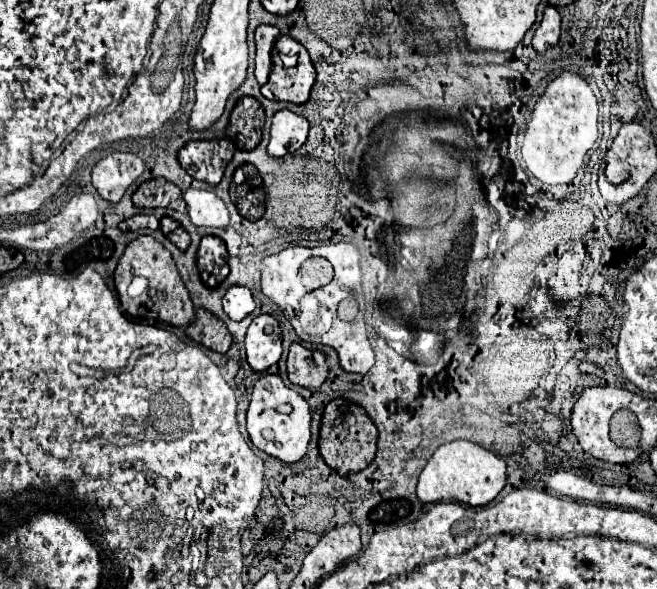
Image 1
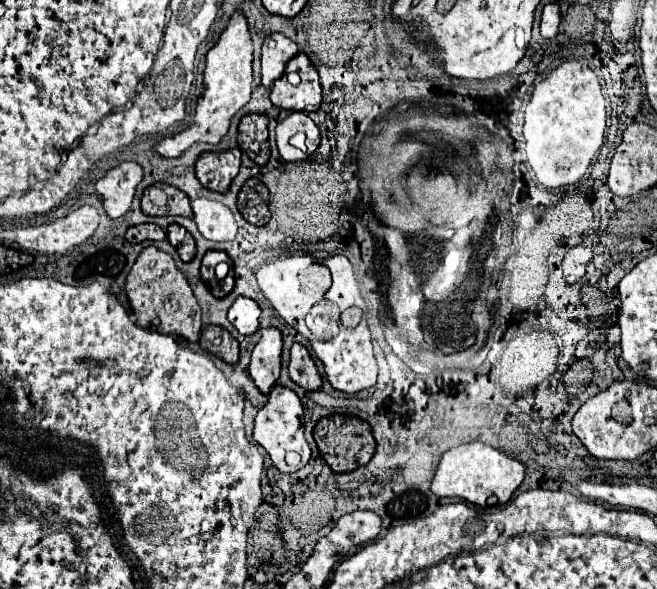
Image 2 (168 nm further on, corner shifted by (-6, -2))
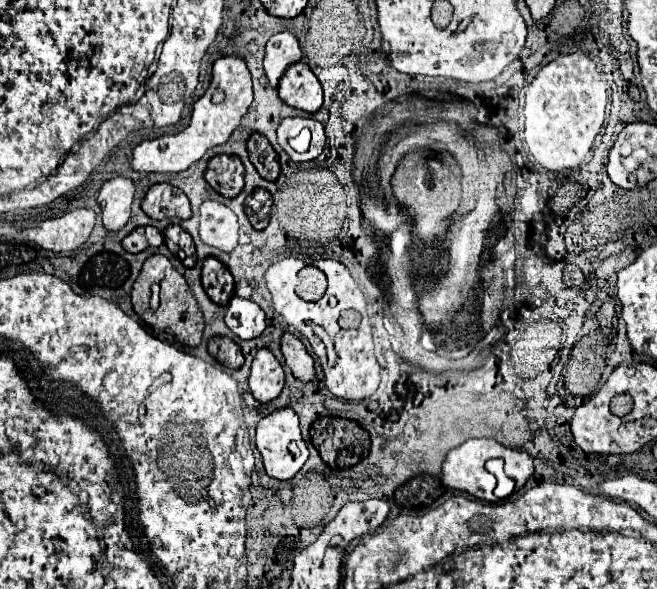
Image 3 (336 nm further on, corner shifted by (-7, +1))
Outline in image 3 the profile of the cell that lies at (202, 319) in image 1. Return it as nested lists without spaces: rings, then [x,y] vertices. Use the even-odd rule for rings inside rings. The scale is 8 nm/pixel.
[[[214,338],[208,344],[208,352],[224,366],[238,370],[244,364],[244,356],[242,350],[236,342],[232,342],[230,338]]]

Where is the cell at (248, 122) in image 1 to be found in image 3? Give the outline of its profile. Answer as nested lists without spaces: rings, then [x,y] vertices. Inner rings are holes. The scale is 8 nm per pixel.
[[[260,136],[250,138],[248,152],[250,152],[250,162],[256,166],[258,174],[264,180],[276,180],[280,176],[280,164],[278,164],[276,152],[266,138],[260,138]]]

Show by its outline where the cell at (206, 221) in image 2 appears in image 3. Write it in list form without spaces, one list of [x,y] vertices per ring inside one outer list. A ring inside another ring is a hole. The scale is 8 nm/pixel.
[[[206,200],[200,206],[200,238],[208,246],[232,252],[238,246],[236,214],[220,202]]]

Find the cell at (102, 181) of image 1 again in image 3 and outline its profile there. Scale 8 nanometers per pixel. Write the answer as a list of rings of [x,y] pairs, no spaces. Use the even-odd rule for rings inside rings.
[[[118,176],[102,184],[98,204],[102,208],[102,222],[106,230],[120,232],[128,224],[132,200],[134,200],[132,180]]]

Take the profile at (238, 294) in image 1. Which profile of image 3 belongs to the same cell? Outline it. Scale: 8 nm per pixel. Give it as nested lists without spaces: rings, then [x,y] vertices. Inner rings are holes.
[[[234,296],[226,308],[226,326],[242,340],[258,338],[266,328],[266,316],[258,304]]]

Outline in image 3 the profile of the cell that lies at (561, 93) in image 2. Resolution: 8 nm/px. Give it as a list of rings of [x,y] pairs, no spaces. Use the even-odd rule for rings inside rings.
[[[575,52],[546,64],[526,90],[526,142],[534,160],[546,170],[576,168],[600,132],[606,100],[608,92],[602,76],[586,54]],[[592,106],[596,106],[596,110],[592,110]]]

